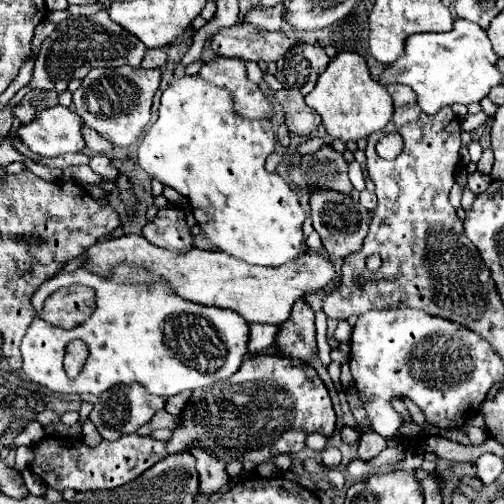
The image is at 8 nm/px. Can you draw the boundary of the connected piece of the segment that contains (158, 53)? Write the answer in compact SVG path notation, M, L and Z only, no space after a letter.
M148 49L142 59L144 69L158 69L164 63L166 63L166 49Z

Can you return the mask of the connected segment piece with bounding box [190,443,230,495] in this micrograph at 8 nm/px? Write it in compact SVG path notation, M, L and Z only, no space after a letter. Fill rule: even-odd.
M198 443L190 445L192 455L196 457L196 469L200 473L200 491L210 495L224 487L228 483L228 473L226 473L226 463L212 457L208 451L204 451Z

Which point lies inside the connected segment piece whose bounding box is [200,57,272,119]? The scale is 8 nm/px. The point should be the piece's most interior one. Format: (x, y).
(229, 73)

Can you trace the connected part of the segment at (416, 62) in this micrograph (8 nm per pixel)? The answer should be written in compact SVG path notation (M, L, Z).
M456 19L448 33L414 33L404 43L404 55L388 65L378 83L382 85L408 85L418 97L418 105L426 115L436 115L442 107L454 103L480 103L488 91L502 81L502 73L496 69L498 55L490 47L490 39L476 23Z

